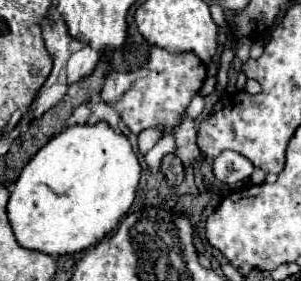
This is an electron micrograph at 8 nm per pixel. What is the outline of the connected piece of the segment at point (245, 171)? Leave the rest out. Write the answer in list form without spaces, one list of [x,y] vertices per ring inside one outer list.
[[[222,151],[214,161],[212,161],[214,177],[224,183],[224,185],[234,185],[236,181],[248,179],[254,173],[254,165],[244,159],[244,155],[236,151]]]

